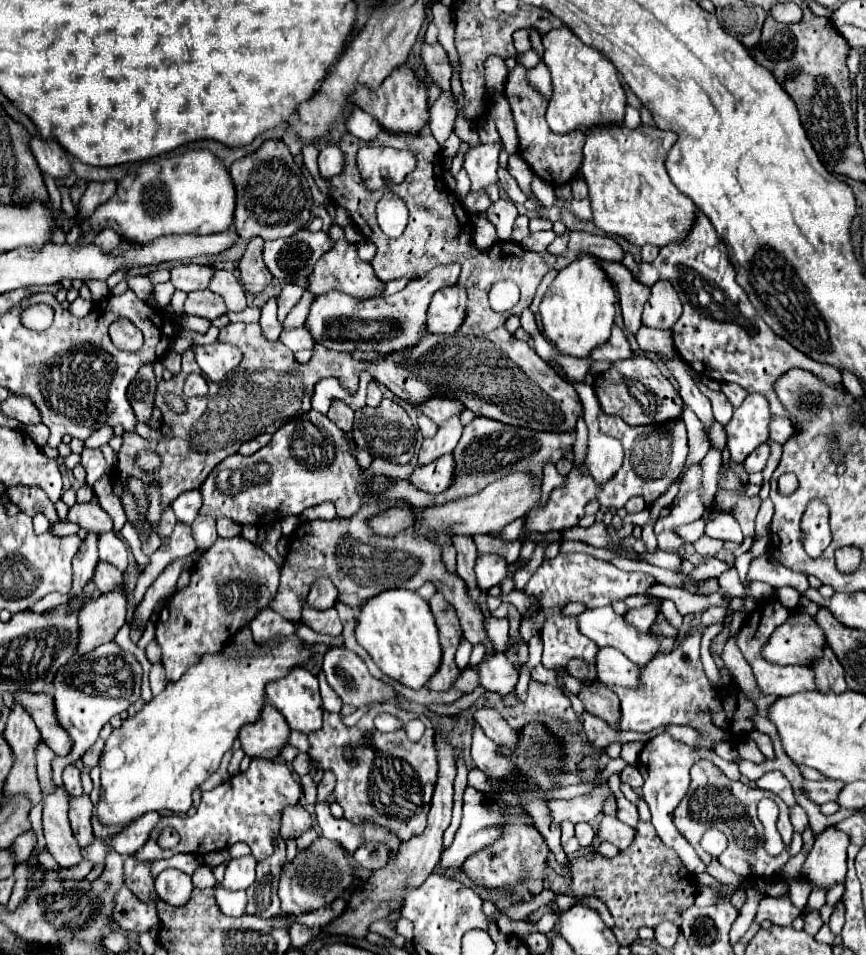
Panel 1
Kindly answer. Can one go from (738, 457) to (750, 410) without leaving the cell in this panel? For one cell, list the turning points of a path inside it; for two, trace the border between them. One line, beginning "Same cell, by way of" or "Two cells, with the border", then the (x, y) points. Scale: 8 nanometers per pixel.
Same cell, by way of (736, 455)

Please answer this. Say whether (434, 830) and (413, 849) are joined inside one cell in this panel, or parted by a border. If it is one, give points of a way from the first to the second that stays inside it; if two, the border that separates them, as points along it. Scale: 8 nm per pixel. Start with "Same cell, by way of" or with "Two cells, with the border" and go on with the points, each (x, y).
Same cell, by way of (424, 839)

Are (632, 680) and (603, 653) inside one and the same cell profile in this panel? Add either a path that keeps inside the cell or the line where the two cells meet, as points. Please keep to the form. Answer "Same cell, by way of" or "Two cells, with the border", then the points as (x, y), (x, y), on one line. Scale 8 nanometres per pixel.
Same cell, by way of (619, 668)

